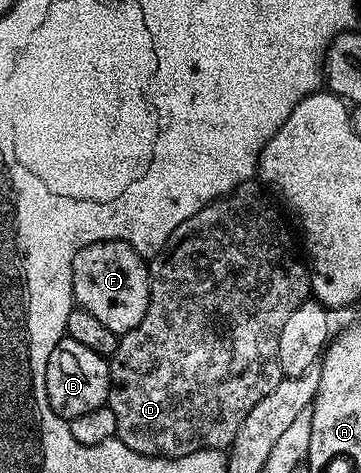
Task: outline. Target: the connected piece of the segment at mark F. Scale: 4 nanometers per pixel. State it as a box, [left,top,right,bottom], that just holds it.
[72,241,149,335]

